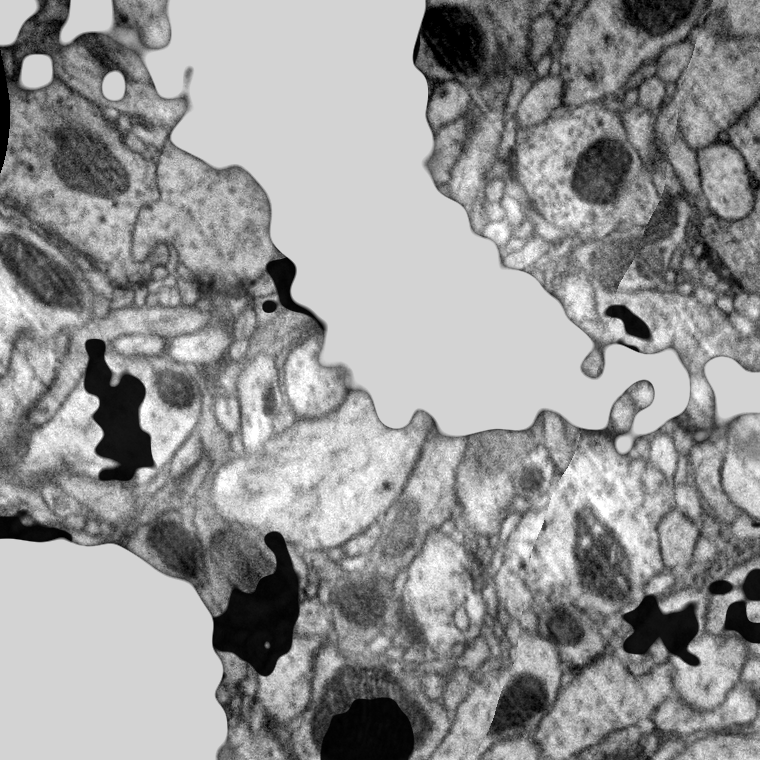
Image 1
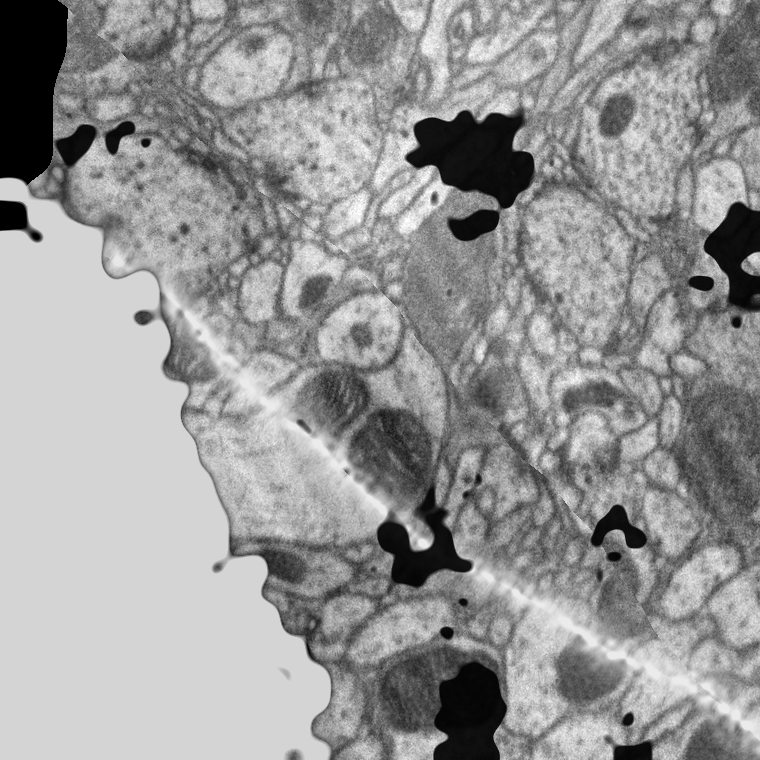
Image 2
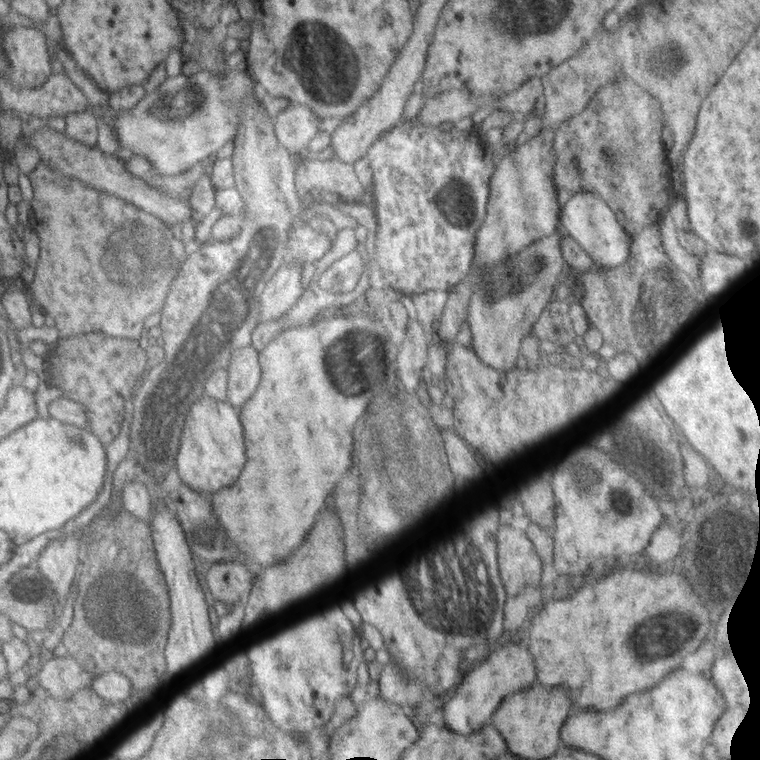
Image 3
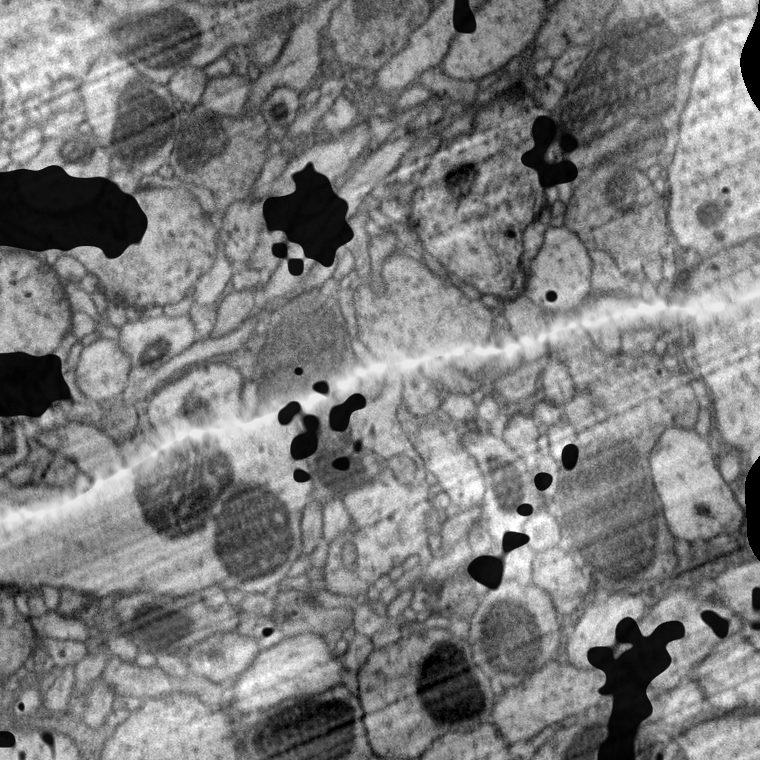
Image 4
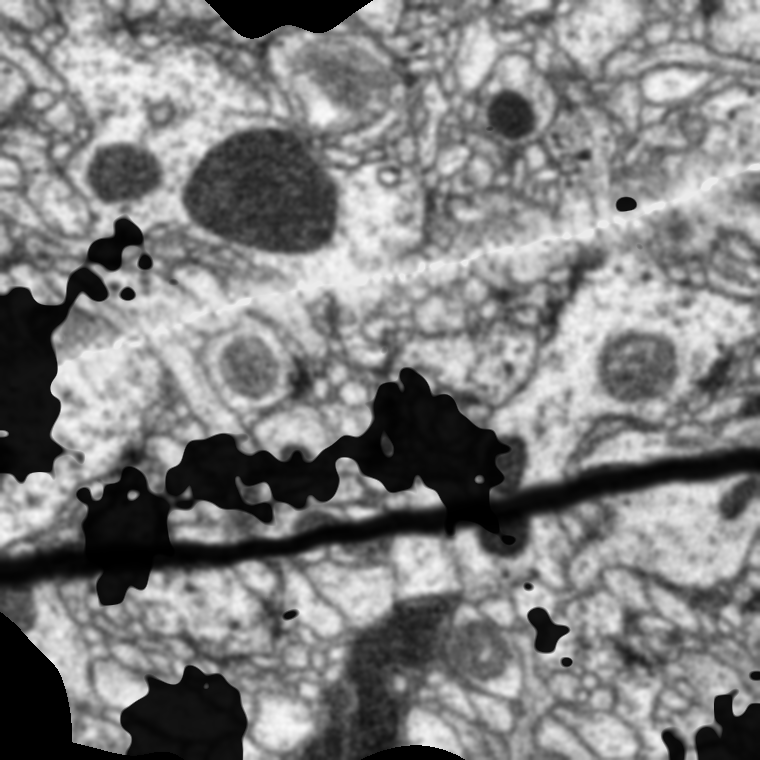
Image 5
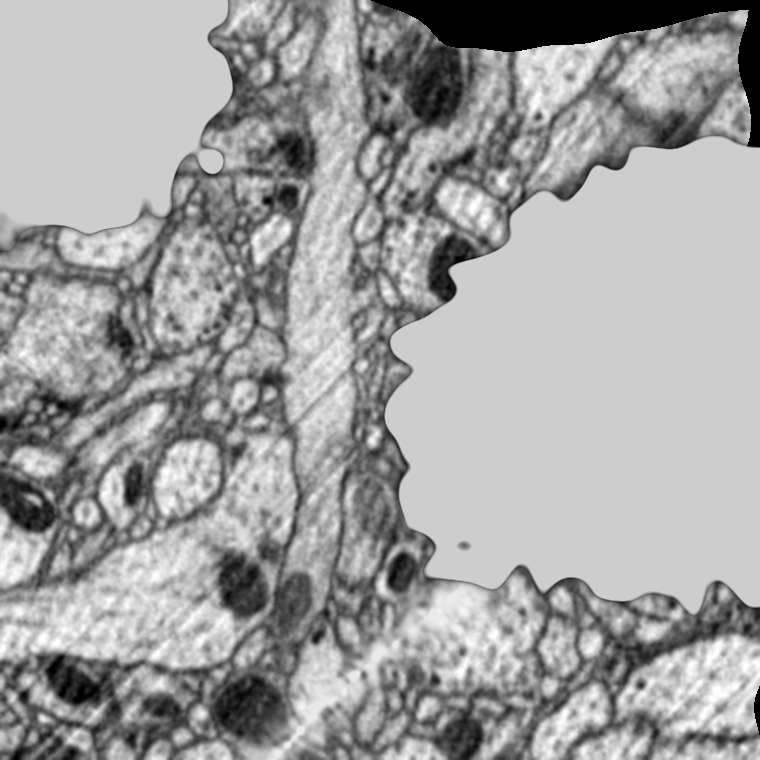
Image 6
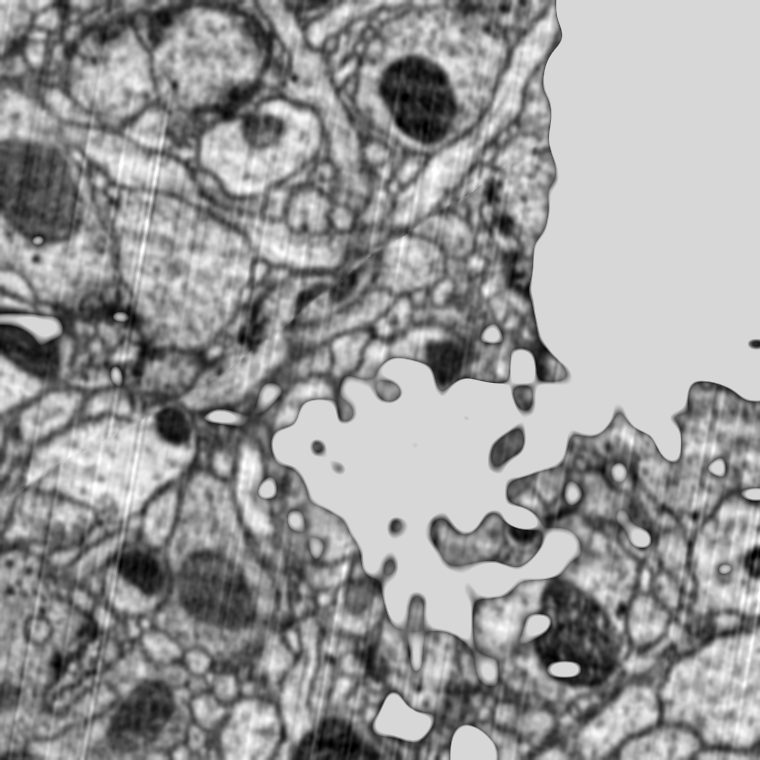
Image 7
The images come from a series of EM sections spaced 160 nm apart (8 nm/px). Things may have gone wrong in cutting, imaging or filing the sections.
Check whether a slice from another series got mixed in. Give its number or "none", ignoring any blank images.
5

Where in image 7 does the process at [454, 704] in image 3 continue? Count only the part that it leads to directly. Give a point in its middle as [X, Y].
[635, 711]

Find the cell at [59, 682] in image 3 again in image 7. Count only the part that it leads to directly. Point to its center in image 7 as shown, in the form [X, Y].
[160, 648]

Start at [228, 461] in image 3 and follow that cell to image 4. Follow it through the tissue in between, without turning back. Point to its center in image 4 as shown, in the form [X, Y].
[204, 408]

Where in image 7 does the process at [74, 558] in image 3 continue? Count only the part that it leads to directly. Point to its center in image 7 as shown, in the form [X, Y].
[160, 516]

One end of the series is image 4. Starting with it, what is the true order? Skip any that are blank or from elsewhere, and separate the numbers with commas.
4, 2, 6, 1, 7, 3

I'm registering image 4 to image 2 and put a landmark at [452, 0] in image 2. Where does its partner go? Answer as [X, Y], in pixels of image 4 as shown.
[284, 90]

